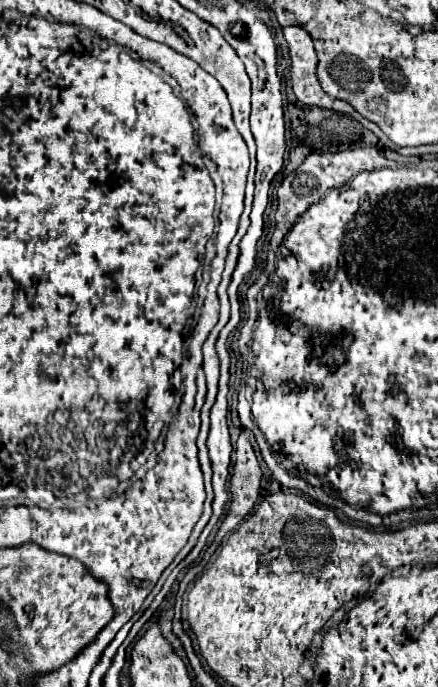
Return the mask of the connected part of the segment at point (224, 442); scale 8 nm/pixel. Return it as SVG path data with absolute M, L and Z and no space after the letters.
M230 328L224 330L224 338L220 344L220 390L216 404L212 406L212 430L210 430L210 458L214 464L214 474L230 474L230 456L232 456L232 444L230 444L230 434L228 434L228 424L226 424L226 414L228 414L228 380L230 380L230 352L228 352L228 338L230 338Z

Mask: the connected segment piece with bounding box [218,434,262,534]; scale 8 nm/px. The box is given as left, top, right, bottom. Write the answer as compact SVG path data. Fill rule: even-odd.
M240 434L238 444L236 444L234 474L232 474L232 502L230 502L230 510L224 518L218 534L230 532L250 514L250 510L254 508L254 504L258 500L260 478L262 478L262 470L254 456L252 444L248 442L246 434Z

